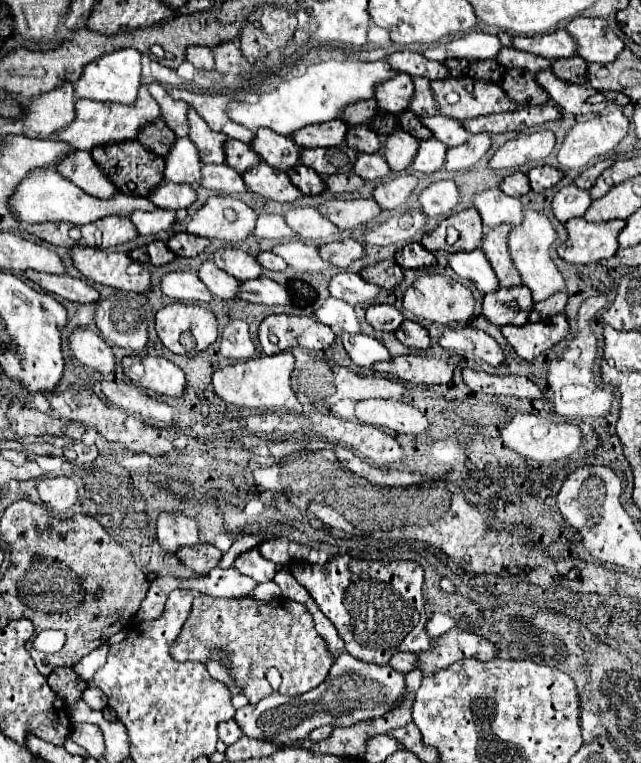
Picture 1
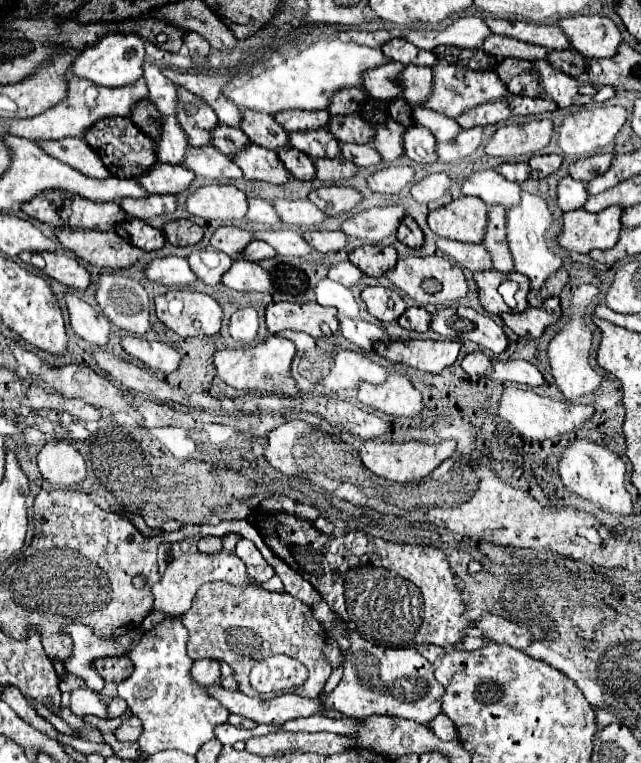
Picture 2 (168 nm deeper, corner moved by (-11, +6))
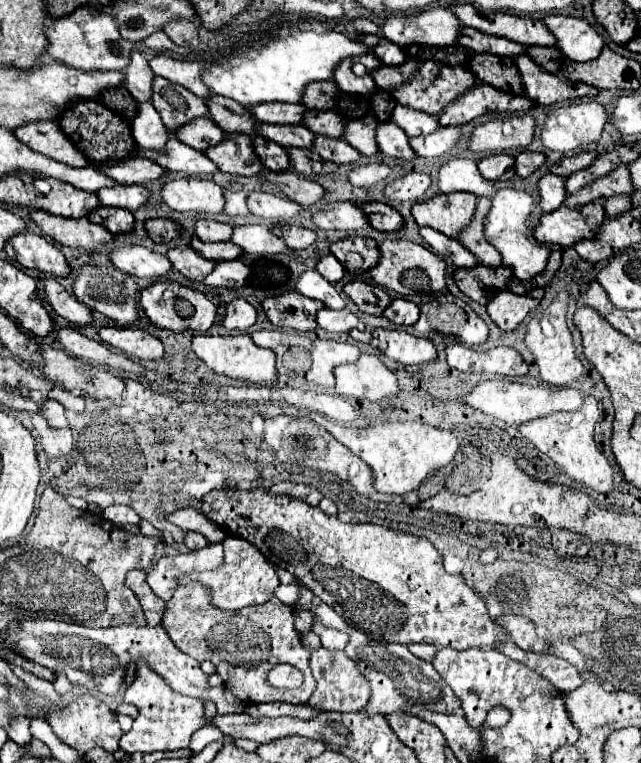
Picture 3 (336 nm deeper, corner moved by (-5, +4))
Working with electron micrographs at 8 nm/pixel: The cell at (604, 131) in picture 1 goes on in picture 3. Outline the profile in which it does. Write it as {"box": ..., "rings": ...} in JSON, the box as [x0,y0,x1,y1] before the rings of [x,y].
{"box":[541,102,607,152],"rings":[[[581,102],[555,108],[541,130],[541,142],[555,152],[573,152],[599,140],[607,122],[605,108],[597,102]]]}

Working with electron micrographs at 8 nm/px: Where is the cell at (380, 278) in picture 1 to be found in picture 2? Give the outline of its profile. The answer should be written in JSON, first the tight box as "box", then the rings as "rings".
{"box":[349,246,399,276],"rings":[[[363,246],[349,254],[349,260],[365,276],[383,276],[399,260],[395,248],[391,246]]]}

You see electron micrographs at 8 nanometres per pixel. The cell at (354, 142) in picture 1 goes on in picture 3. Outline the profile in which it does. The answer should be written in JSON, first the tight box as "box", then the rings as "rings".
{"box":[303,110,343,138],"rings":[[[307,110],[303,124],[313,132],[329,138],[343,138],[343,120],[331,110]]]}

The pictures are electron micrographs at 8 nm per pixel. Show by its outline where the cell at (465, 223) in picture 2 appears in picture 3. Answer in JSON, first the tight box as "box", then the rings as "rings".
{"box":[411,192,477,238],"rings":[[[467,192],[437,194],[431,200],[417,202],[411,208],[411,214],[419,226],[429,226],[455,238],[459,230],[469,224],[475,210],[475,202],[477,196]]]}

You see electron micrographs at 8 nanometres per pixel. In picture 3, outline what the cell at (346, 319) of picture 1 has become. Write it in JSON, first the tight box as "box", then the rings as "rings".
{"box":[295,268,345,310],"rings":[[[315,268],[303,272],[299,276],[299,282],[295,284],[295,288],[301,294],[305,294],[307,298],[321,300],[331,310],[345,310],[345,300],[339,296],[335,286],[331,282],[327,282]]]}

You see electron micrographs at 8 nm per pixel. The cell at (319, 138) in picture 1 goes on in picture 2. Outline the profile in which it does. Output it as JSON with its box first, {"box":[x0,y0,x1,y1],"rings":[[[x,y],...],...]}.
{"box":[275,112,329,132],"rings":[[[281,112],[275,116],[275,120],[287,130],[287,132],[303,132],[303,130],[319,130],[327,128],[329,124],[329,112]]]}

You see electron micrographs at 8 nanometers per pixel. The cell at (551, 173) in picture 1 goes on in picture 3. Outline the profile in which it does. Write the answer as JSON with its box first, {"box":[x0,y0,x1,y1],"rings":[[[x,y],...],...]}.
{"box":[515,152,545,178],"rings":[[[521,152],[515,156],[515,172],[521,178],[527,178],[529,174],[533,174],[541,164],[545,162],[545,154],[541,152]]]}

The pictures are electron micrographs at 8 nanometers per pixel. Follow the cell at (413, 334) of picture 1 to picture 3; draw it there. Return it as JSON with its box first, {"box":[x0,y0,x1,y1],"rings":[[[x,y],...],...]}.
{"box":[383,298,419,326],"rings":[[[395,298],[391,302],[391,306],[387,306],[387,310],[383,312],[383,316],[387,320],[391,320],[393,324],[399,324],[399,326],[413,326],[417,320],[419,320],[419,306],[409,302],[409,300],[403,300],[403,298]]]}

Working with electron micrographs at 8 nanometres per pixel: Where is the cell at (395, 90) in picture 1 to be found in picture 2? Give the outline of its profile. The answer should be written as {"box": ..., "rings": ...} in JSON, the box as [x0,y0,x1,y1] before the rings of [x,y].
{"box":[363,62,405,100],"rings":[[[387,62],[379,68],[369,70],[363,80],[363,86],[369,92],[369,96],[373,96],[377,100],[395,100],[397,96],[401,96],[401,82],[399,82],[401,68],[405,68],[405,66]]]}

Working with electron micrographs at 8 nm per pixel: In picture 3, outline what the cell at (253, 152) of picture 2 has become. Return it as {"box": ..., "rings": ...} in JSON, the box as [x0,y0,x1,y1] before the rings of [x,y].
{"box":[205,134,263,176],"rings":[[[227,134],[227,138],[205,150],[207,158],[219,166],[221,172],[237,176],[257,176],[263,166],[251,148],[249,134]]]}

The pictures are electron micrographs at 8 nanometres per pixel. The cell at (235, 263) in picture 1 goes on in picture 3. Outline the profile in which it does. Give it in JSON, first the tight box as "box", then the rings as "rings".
{"box":[195,220,233,242],"rings":[[[197,220],[195,222],[195,234],[203,242],[225,242],[231,238],[233,228],[229,224],[213,222],[213,220]]]}

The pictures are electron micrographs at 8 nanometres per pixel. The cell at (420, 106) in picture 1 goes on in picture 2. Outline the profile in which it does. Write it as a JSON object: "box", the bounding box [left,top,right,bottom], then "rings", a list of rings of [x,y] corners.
{"box":[401,66,433,106],"rings":[[[405,66],[401,74],[403,98],[411,106],[421,106],[433,90],[433,70],[425,66]]]}

